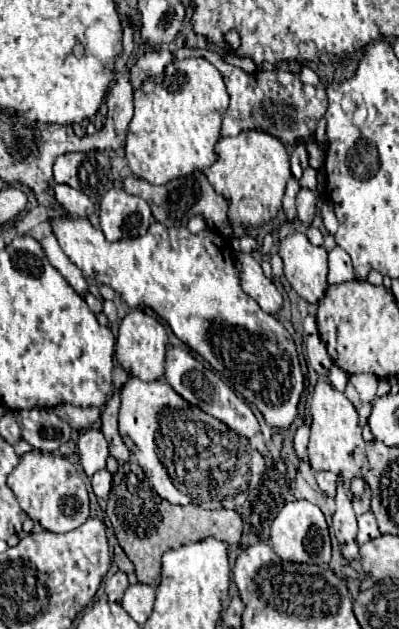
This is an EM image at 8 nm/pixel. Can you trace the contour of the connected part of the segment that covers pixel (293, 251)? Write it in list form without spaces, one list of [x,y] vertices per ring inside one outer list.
[[[292,232],[280,242],[284,274],[290,286],[310,304],[318,304],[328,290],[326,248],[312,246],[302,232]]]

